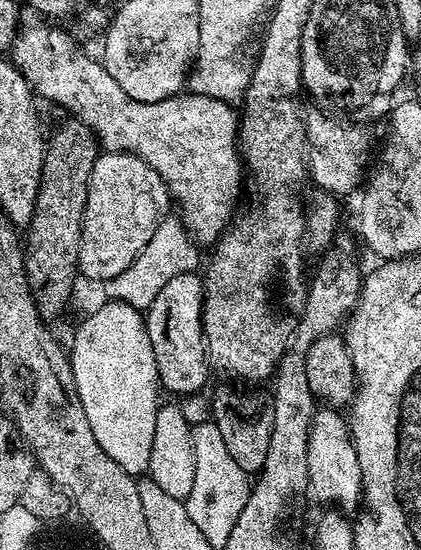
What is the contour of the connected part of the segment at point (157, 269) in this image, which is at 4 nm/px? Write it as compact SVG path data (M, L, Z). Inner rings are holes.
M167 214L162 217L156 226L156 234L152 234L148 246L140 250L132 266L128 266L124 274L116 274L116 278L105 281L104 288L107 292L105 295L111 300L119 300L133 308L145 310L150 307L156 294L160 294L162 287L171 278L176 278L176 274L192 272L199 267L198 252L200 252L199 245L194 243L190 233L186 231L181 215Z

